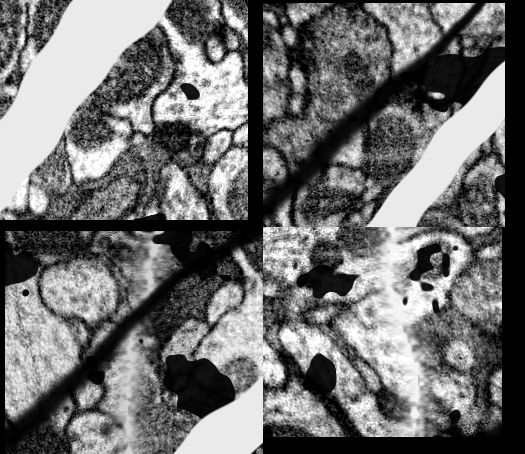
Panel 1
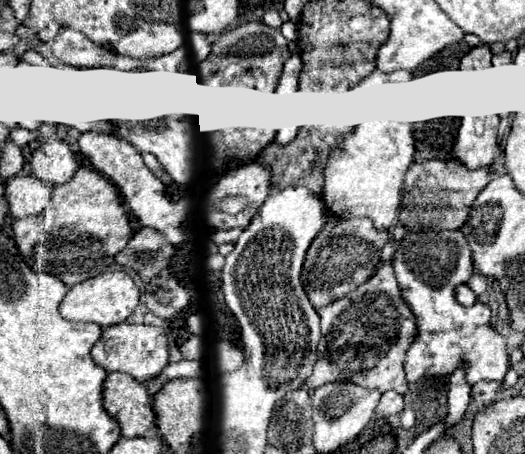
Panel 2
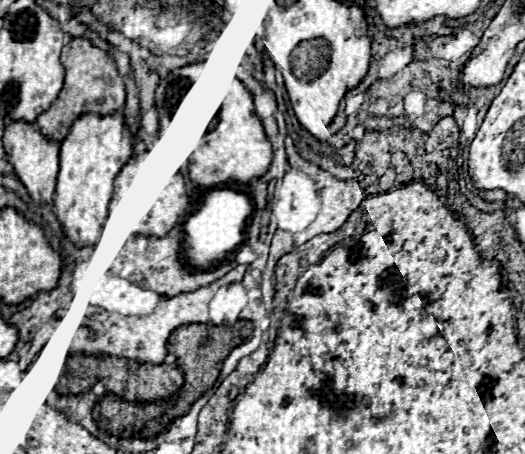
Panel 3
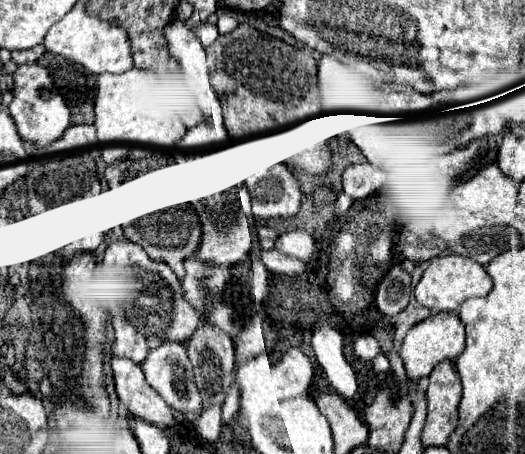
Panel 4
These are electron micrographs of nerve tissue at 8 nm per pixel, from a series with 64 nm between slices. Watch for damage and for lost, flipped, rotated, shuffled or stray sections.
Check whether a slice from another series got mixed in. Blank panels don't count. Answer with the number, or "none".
3

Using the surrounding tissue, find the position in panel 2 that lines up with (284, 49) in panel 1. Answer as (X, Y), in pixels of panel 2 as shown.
(283, 47)

